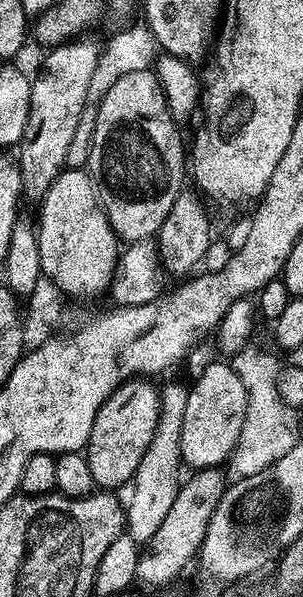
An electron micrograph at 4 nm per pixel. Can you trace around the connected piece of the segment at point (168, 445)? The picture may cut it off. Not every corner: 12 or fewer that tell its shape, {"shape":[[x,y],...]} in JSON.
{"shape":[[188,388],[159,393],[157,433],[139,463],[125,509],[127,532],[159,531],[183,469]]}

